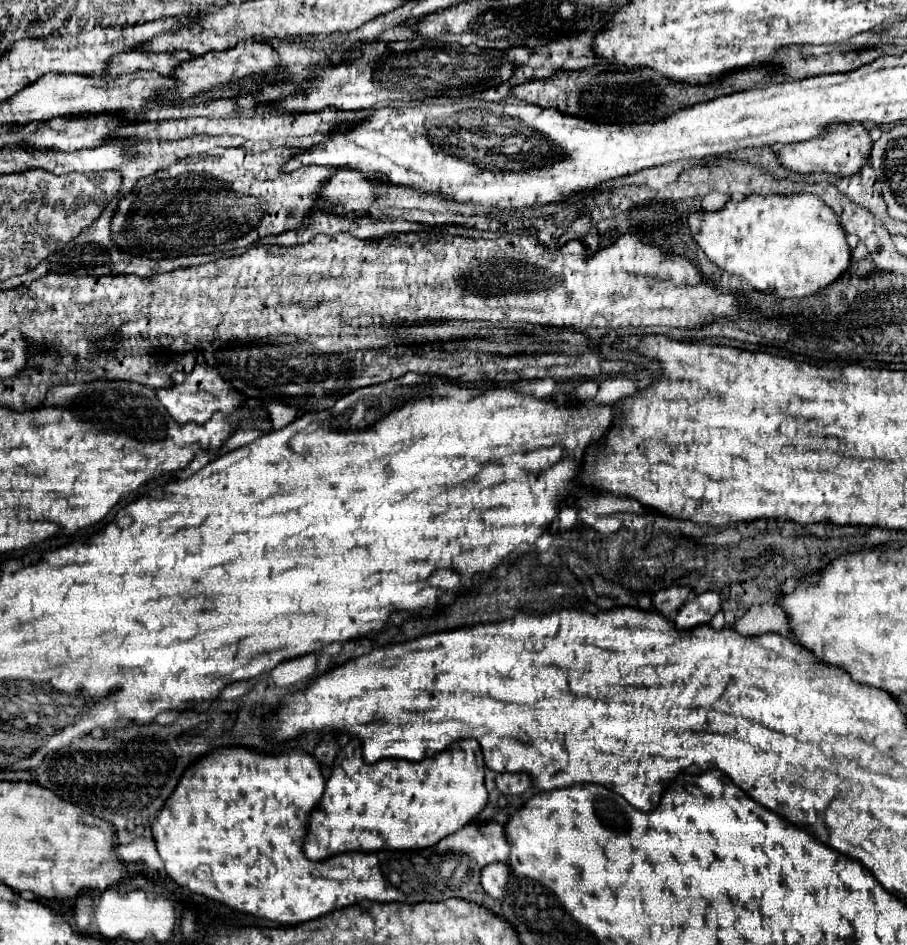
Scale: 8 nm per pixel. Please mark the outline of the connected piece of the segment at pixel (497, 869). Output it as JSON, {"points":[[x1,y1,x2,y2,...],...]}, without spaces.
{"points":[[505,862,489,864,481,872,481,886,491,898,501,898,505,894,507,880,509,880,509,866]]}

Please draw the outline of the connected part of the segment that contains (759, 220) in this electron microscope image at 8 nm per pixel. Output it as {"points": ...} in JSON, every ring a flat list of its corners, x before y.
{"points":[[745,196,743,200,727,200,721,210,693,212,689,214,689,230,699,248,719,268,743,276,753,288,761,292,773,292,779,298,805,298,847,272,851,262,851,250,845,240,845,232,829,206,817,196]]}

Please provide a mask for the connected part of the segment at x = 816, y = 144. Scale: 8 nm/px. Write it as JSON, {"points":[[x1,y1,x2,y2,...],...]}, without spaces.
{"points":[[837,124,837,128,829,128,825,136,815,136,813,140,779,146,775,154,783,168,797,174,827,172,833,176,851,176,857,174,861,166,869,164,869,148,871,148,871,140,861,124]]}

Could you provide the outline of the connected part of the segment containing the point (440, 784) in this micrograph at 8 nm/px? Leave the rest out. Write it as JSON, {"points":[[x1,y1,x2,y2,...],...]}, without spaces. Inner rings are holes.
{"points":[[349,740,337,754,323,798,313,810,309,832,305,838,305,854,309,860,321,862,343,852,377,852,377,850,417,850,429,848,445,836,457,832,487,806,487,788,483,784,483,756,477,740,457,740,453,748,439,752,421,762,385,758,375,764,365,764,357,740]]}

